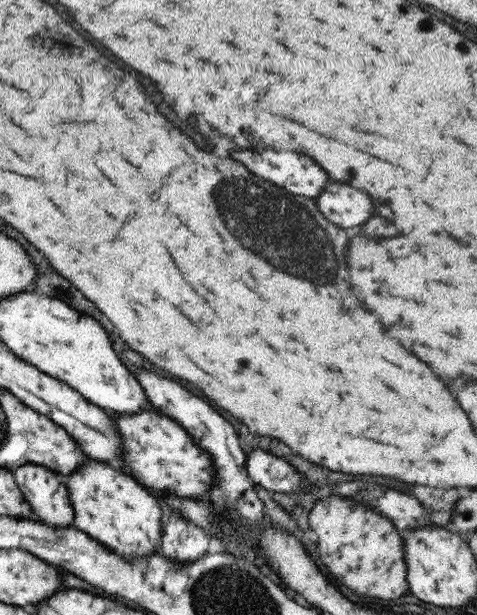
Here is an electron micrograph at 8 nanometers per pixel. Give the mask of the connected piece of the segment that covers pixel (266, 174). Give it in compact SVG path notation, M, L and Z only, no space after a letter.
M235 150L231 154L233 160L241 162L253 176L259 176L275 186L285 188L291 194L299 194L299 196L317 196L323 190L323 184L327 182L325 172L307 156L297 154L297 152L283 152L283 150L263 150L263 152L255 152L255 150Z

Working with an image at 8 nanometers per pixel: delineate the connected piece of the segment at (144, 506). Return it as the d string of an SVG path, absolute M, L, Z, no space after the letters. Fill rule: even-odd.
M93 459L63 478L73 507L73 527L89 535L103 547L125 559L159 553L161 522L164 512L156 497L135 479L109 464Z

